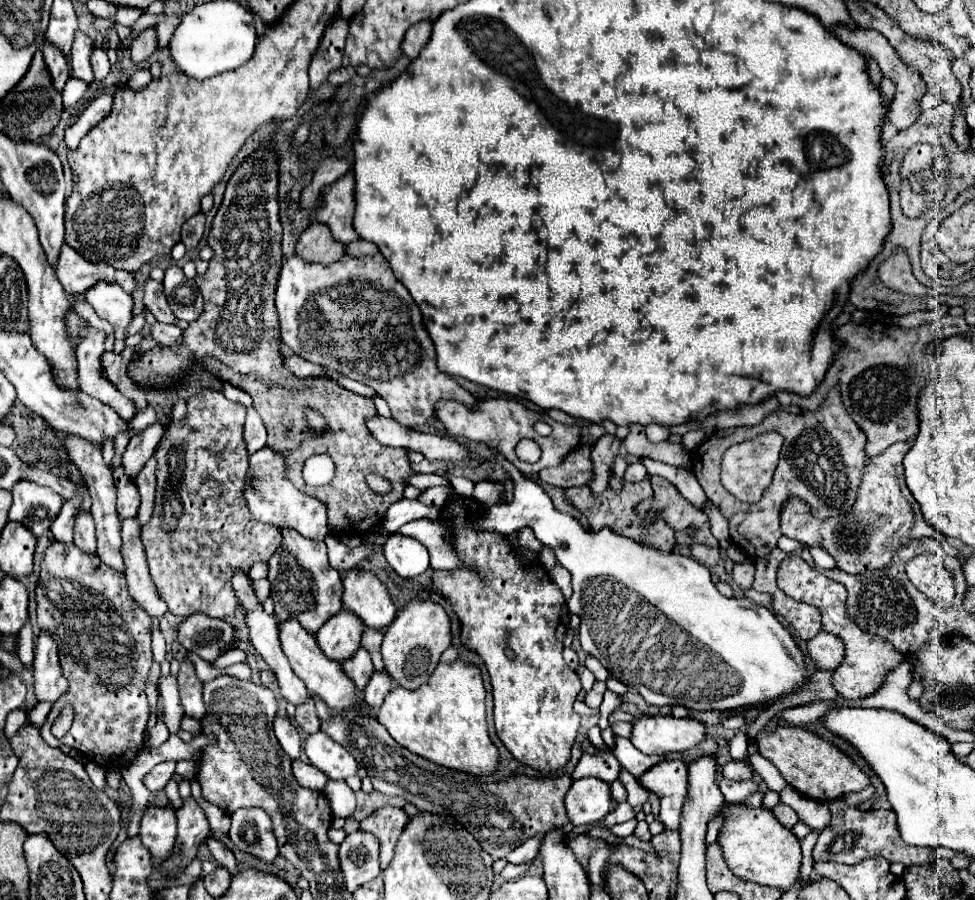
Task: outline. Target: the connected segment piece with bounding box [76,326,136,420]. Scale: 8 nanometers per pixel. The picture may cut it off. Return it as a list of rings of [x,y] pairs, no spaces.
[[[92,326],[80,328],[80,342],[76,348],[80,388],[88,396],[96,396],[100,402],[116,408],[120,416],[128,416],[128,420],[132,420],[136,414],[132,400],[122,396],[112,384],[108,384],[108,380],[100,376],[100,356],[104,352],[104,338],[106,334]]]

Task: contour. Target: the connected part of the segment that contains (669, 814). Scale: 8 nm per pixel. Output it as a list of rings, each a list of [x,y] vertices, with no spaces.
[[[662,760],[636,778],[660,800],[660,822],[666,830],[680,830],[680,814],[688,796],[688,768],[680,760]]]

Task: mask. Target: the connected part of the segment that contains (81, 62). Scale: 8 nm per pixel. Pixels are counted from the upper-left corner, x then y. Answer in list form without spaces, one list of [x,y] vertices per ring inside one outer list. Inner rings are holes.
[[[78,30],[70,52],[70,72],[74,78],[80,78],[88,84],[94,80],[94,74],[90,68],[90,48],[92,48],[92,40]]]

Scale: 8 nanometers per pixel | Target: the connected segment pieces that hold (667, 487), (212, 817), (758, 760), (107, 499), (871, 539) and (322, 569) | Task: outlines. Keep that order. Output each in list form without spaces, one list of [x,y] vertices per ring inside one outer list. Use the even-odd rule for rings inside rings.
[[[652,476],[650,478],[652,482],[652,498],[648,500],[642,500],[638,506],[636,506],[636,514],[638,516],[646,516],[646,514],[652,514],[652,516],[658,516],[662,520],[668,522],[668,526],[680,534],[680,540],[686,540],[682,538],[684,536],[684,530],[688,526],[694,526],[698,528],[696,532],[696,542],[698,544],[704,544],[704,546],[710,546],[710,548],[718,548],[718,540],[712,536],[710,532],[710,524],[708,524],[708,516],[692,506],[678,490],[672,482],[668,482],[666,478],[662,476]]]
[[[195,777],[192,778],[189,782],[191,786],[191,796],[203,809],[209,822],[210,828],[212,830],[219,830],[224,834],[228,833],[231,825],[230,816],[227,816],[228,814],[226,814],[226,812],[220,810],[220,808],[218,808],[216,805],[208,802],[202,797],[200,793],[201,786]]]
[[[756,752],[756,754],[748,754],[748,762],[750,762],[752,768],[762,776],[762,780],[766,782],[770,790],[780,792],[780,790],[786,786],[786,780],[784,780],[782,774],[778,772],[778,768],[776,768],[770,760],[766,760],[764,756],[760,756],[758,752]]]
[[[54,432],[54,436],[58,440],[62,440],[68,448],[70,460],[80,468],[80,472],[84,472],[84,480],[88,480],[90,486],[90,498],[92,498],[92,506],[90,506],[90,514],[96,522],[96,540],[98,540],[98,558],[110,566],[112,570],[116,570],[118,574],[124,574],[124,558],[122,558],[122,538],[120,538],[120,520],[116,516],[116,488],[114,488],[114,478],[112,478],[112,470],[104,464],[102,460],[102,450],[100,448],[92,448],[92,444],[88,444],[88,440],[80,440],[78,436],[66,434],[66,432]]]
[[[896,442],[882,454],[866,458],[856,502],[852,510],[840,514],[838,520],[836,516],[830,516],[824,522],[816,520],[816,516],[812,516],[812,510],[808,508],[808,502],[804,502],[802,498],[790,498],[780,512],[782,534],[810,548],[824,548],[836,560],[836,568],[848,574],[862,574],[866,570],[884,568],[892,560],[892,552],[896,552],[898,546],[906,544],[910,536],[934,536],[950,556],[958,556],[958,550],[952,548],[946,538],[936,532],[936,528],[932,528],[932,524],[928,524],[924,518],[916,518],[918,506],[910,490],[904,486],[902,472],[902,458],[908,450],[908,442]]]
[[[290,528],[280,530],[282,530],[282,548],[266,562],[268,580],[272,584],[270,598],[274,600],[276,620],[288,620],[288,616],[296,614],[298,622],[310,634],[316,634],[320,626],[326,624],[326,620],[330,620],[342,610],[342,578],[330,566],[324,542],[308,540]]]

